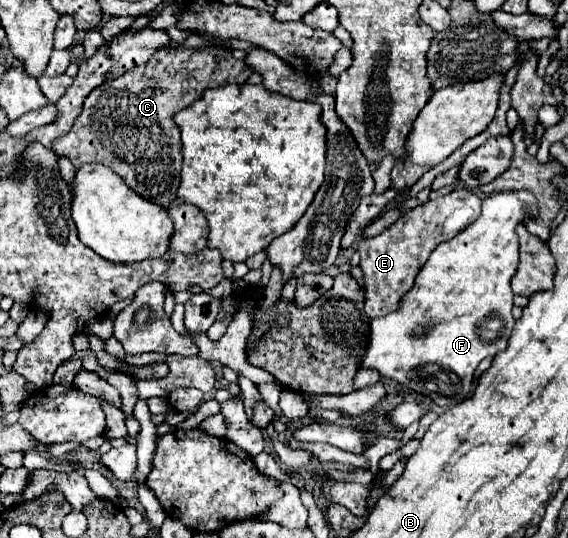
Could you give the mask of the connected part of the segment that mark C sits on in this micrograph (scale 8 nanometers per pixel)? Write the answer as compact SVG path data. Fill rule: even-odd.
M160 50L152 54L152 58L144 66L136 66L136 70L128 70L120 78L112 82L104 82L94 88L84 100L82 114L76 118L72 130L54 142L54 150L58 156L70 158L70 162L80 168L88 162L98 162L112 168L136 194L142 198L172 208L180 200L176 198L176 188L180 184L182 170L182 154L180 154L180 132L172 122L172 114L190 106L196 98L202 96L206 88L218 88L224 84L244 84L252 74L252 68L244 60L236 60L230 52L216 54L216 50L208 50L208 54L196 54L186 50Z

